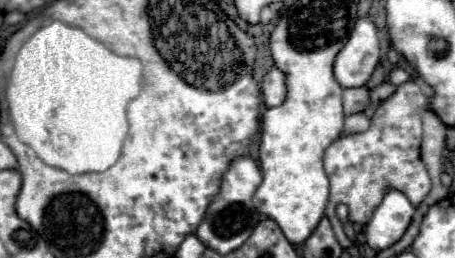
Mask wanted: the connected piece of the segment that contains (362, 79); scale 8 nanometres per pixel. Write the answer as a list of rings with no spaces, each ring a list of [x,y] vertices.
[[[358,19],[346,45],[334,61],[334,77],[342,87],[362,87],[380,61],[378,29],[370,19]]]

